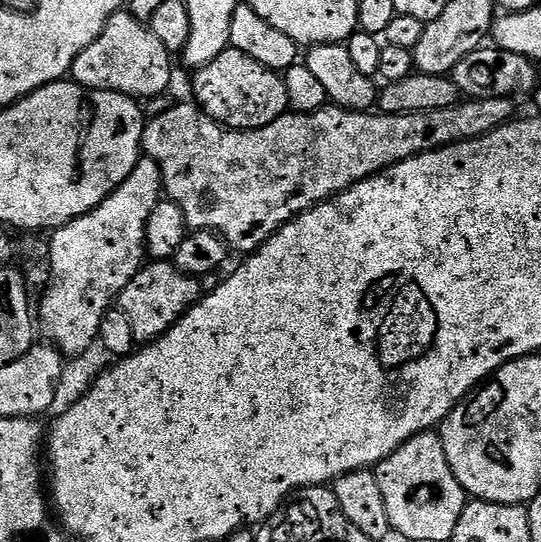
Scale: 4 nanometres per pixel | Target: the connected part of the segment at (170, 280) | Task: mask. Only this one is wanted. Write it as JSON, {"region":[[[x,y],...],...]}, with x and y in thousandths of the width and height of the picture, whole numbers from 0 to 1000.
{"region":[[[316,480],[268,487],[244,520],[222,539],[218,566],[240,589],[253,631],[281,633],[301,622],[372,546],[372,520],[346,504],[329,500]]]}

